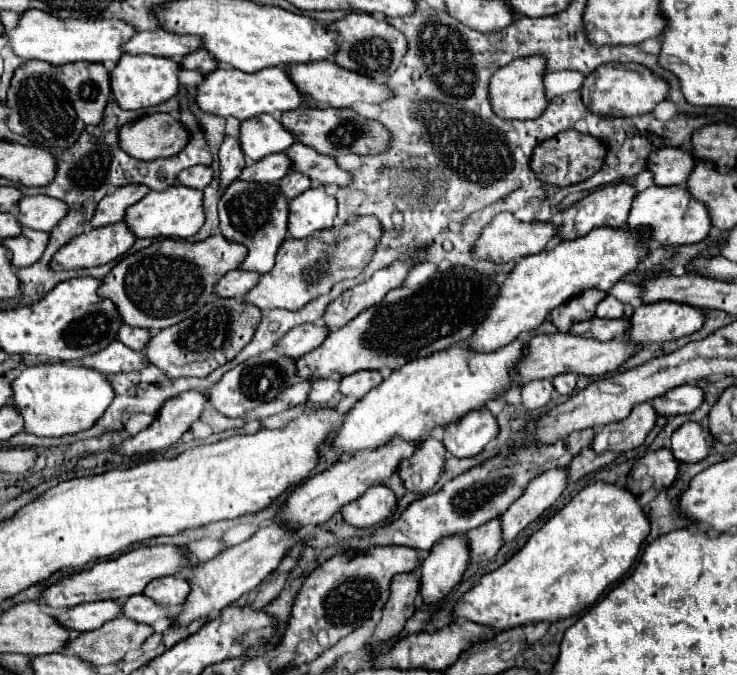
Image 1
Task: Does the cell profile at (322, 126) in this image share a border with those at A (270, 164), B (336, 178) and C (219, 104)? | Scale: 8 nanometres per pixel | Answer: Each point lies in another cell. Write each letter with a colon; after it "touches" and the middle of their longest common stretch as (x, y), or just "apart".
A: apart
B: touches (314, 149)
C: touches (291, 109)

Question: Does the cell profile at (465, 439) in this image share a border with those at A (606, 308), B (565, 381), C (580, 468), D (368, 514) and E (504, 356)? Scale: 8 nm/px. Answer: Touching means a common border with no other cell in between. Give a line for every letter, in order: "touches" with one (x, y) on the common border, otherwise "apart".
A: apart
B: apart
C: apart
D: apart
E: touches (463, 414)

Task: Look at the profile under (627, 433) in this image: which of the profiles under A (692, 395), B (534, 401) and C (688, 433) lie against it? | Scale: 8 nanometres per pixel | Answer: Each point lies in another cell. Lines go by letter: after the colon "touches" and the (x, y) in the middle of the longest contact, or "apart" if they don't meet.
A: touches (653, 408)
B: apart
C: apart

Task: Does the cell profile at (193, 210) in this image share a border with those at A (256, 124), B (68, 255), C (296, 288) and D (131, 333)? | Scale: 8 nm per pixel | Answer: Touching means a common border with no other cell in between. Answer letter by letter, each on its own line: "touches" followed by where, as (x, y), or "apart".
A: apart
B: touches (129, 230)
C: apart
D: apart

